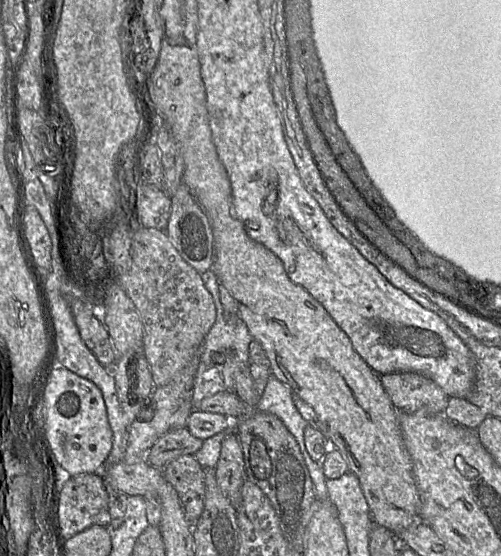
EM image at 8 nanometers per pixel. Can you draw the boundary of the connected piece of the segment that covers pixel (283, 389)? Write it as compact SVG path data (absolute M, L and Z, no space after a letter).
M271 375L256 409L279 418L297 441L303 455L306 453L304 431L308 423L297 410L293 396L289 387Z

